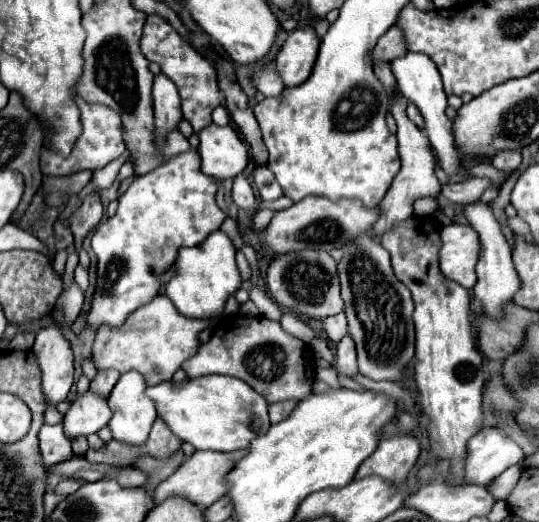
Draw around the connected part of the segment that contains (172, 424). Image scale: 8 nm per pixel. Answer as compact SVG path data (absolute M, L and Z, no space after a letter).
M200 376L190 378L182 388L174 390L168 382L150 386L146 394L156 402L158 414L164 418L168 428L182 440L192 444L196 450L234 452L248 448L252 436L268 432L268 402L260 398L244 380L230 376Z

